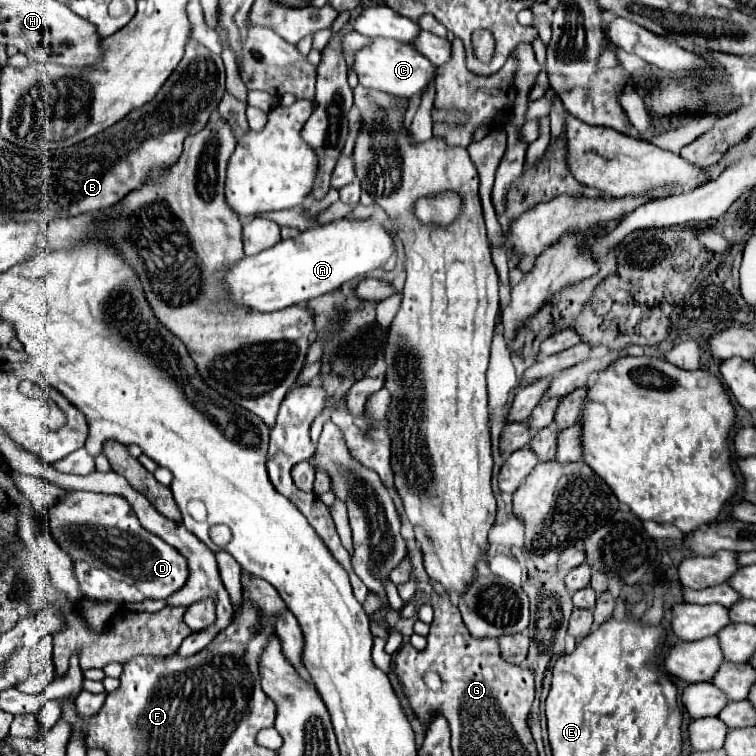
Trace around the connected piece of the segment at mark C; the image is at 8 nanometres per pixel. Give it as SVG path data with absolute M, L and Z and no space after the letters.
M376 37L372 39L370 45L362 47L354 55L354 65L350 69L358 75L360 85L374 87L378 91L388 91L392 95L408 97L408 99L414 93L420 93L434 79L434 65L426 57L416 53L412 45L394 39L382 39L382 37Z

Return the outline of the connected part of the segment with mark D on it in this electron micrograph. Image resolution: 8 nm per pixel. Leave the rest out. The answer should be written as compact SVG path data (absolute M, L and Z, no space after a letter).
M66 491L54 501L48 513L48 529L60 549L74 561L74 575L86 599L98 603L164 599L164 593L174 593L184 587L188 579L186 557L160 537L146 533L124 497Z

